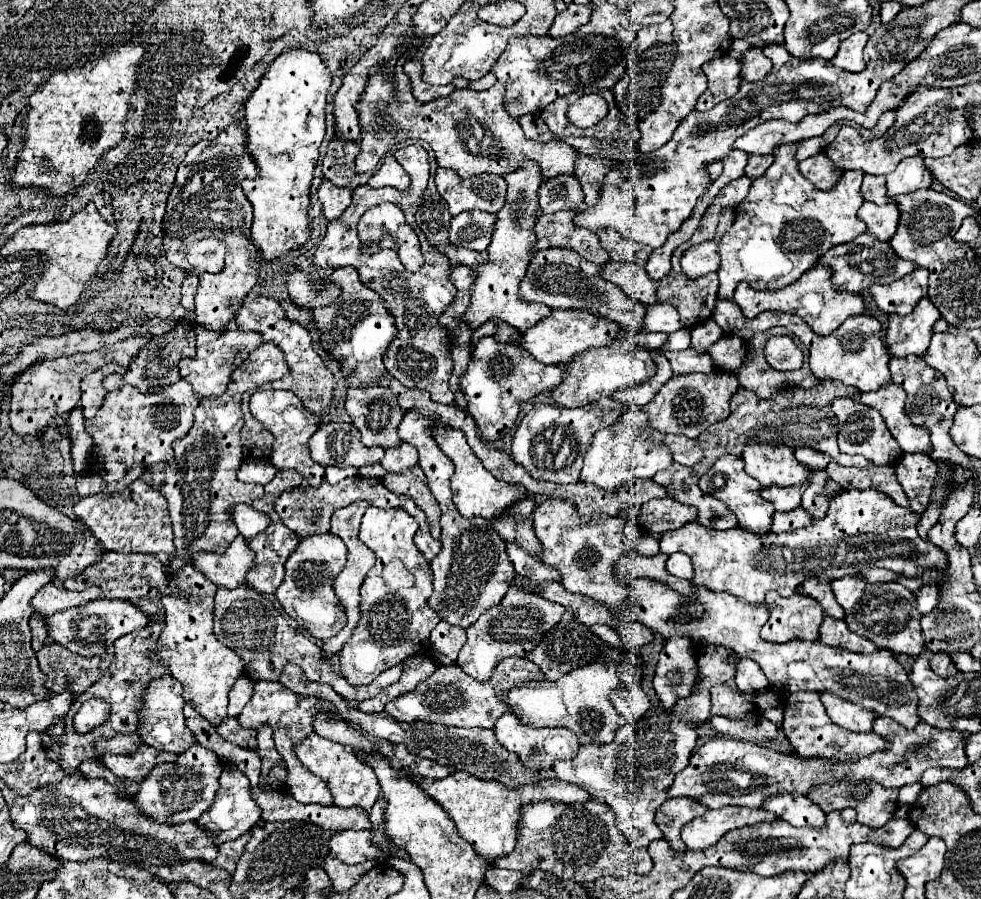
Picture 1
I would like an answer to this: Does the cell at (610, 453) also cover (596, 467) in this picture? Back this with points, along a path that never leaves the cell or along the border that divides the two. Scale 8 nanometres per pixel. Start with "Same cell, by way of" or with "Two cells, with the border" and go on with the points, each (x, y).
Same cell, by way of (598, 456)

